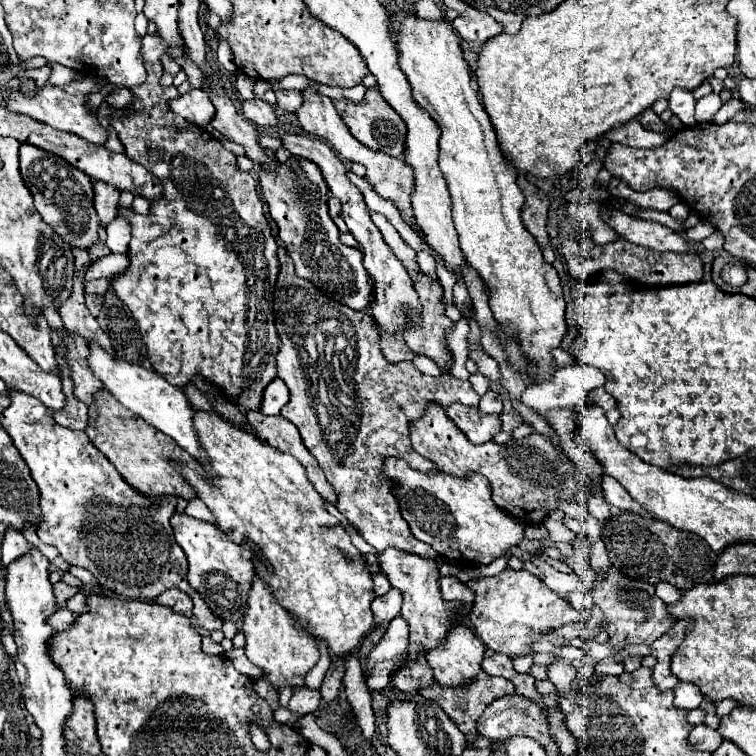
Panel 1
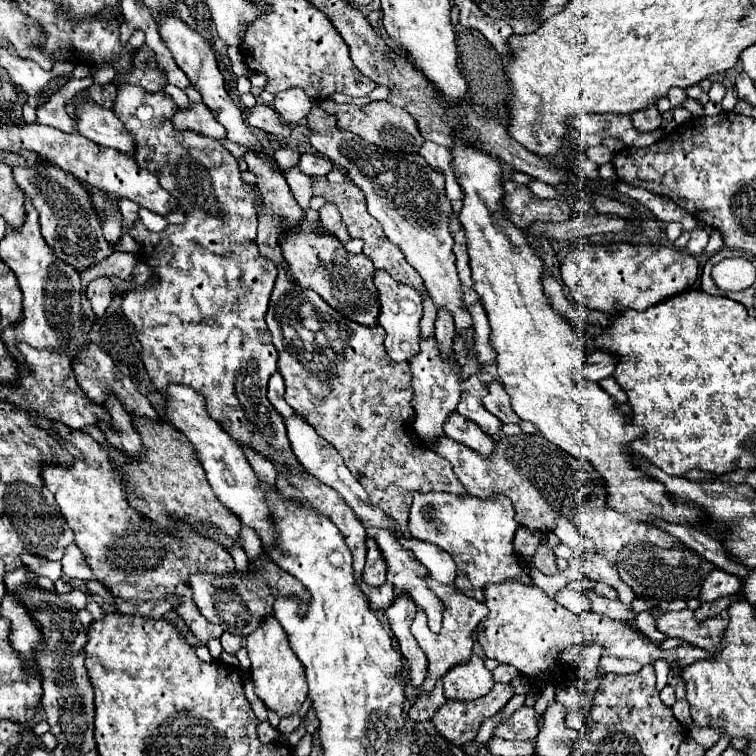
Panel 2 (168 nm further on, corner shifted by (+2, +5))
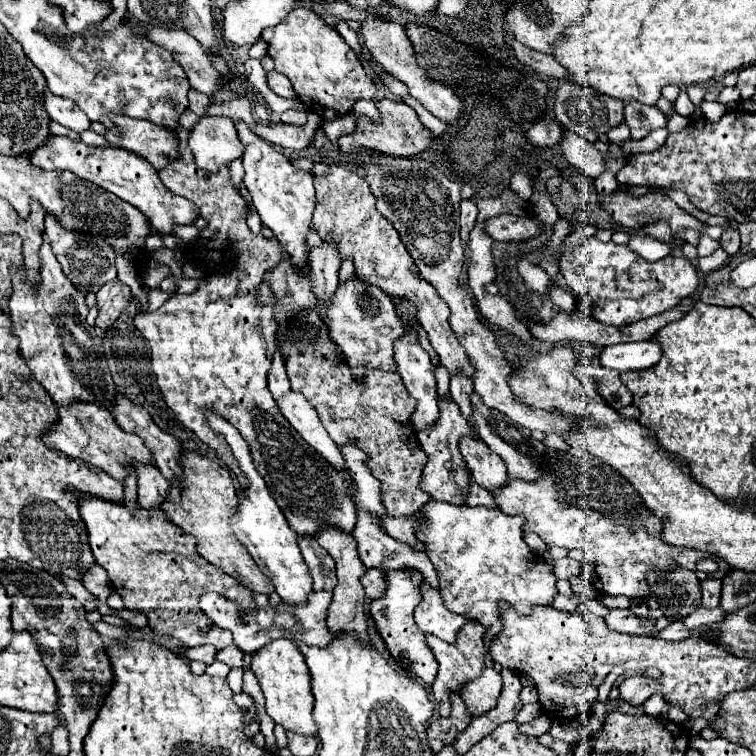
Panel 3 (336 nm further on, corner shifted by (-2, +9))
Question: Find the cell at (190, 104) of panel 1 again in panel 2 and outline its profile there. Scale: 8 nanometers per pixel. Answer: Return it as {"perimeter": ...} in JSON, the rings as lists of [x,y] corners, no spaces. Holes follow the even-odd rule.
{"perimeter":[[[190,103],[188,109],[176,109],[172,123],[176,125],[176,129],[190,129],[196,133],[204,133],[212,139],[226,137],[224,127],[214,119],[206,103]]]}

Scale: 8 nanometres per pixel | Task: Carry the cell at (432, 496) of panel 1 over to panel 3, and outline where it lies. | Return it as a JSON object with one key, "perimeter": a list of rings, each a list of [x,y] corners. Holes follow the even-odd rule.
{"perimeter":[[[430,501],[422,507],[424,521],[416,525],[418,537],[426,541],[426,553],[432,559],[432,565],[436,567],[440,575],[440,593],[444,599],[444,605],[448,611],[464,615],[466,619],[474,619],[482,623],[486,629],[498,631],[502,625],[500,621],[500,603],[506,601],[514,611],[520,615],[530,615],[532,607],[548,607],[552,605],[556,597],[556,577],[552,567],[544,560],[534,557],[534,553],[528,549],[528,545],[522,539],[522,527],[524,519],[510,517],[502,513],[500,509],[488,509],[488,507],[456,507],[450,503],[438,503]]]}

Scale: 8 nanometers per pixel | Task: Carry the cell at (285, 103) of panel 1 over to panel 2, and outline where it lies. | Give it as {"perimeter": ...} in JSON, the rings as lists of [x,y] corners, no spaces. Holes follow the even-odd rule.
{"perimeter":[[[290,87],[288,91],[274,95],[274,109],[288,125],[300,123],[300,119],[304,119],[312,107],[314,99],[308,97],[304,91],[300,91],[300,87]]]}

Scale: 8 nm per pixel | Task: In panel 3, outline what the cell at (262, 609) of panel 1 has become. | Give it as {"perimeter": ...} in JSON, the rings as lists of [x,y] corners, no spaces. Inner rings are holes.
{"perimeter":[[[278,639],[252,657],[250,669],[254,671],[260,683],[260,689],[266,699],[266,713],[274,719],[274,723],[282,725],[286,731],[304,737],[314,737],[316,735],[316,723],[312,719],[314,695],[308,679],[308,665],[304,663],[304,655],[300,655],[300,649],[288,639]]]}

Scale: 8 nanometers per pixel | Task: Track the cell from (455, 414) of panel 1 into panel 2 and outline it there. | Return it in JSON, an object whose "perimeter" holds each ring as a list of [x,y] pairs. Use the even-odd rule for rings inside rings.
{"perimeter":[[[454,411],[450,419],[444,423],[444,433],[456,439],[458,443],[464,443],[466,447],[480,451],[482,455],[490,455],[494,449],[494,441],[488,439],[488,435],[484,435],[484,431],[476,427],[476,423],[468,423],[468,419],[460,417],[458,411]]]}

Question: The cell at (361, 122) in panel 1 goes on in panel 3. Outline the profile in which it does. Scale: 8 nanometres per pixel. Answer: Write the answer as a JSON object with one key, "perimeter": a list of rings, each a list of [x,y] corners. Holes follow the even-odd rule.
{"perimeter":[[[380,99],[376,105],[382,113],[380,123],[370,125],[366,119],[358,119],[358,131],[354,135],[346,135],[338,141],[338,145],[344,153],[358,153],[362,149],[372,149],[372,151],[378,151],[384,155],[408,157],[408,155],[416,155],[430,147],[432,133],[420,123],[420,119],[412,107],[408,107],[404,101],[396,101],[396,99]]]}

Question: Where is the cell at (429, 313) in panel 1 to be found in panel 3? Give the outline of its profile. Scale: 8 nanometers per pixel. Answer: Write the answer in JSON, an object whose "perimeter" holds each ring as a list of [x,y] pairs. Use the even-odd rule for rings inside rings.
{"perimeter":[[[440,399],[440,419],[438,419],[438,423],[416,435],[420,447],[428,455],[428,463],[426,463],[422,479],[420,479],[420,489],[426,491],[430,495],[430,499],[448,501],[452,505],[464,505],[464,495],[468,495],[468,487],[470,487],[470,483],[468,483],[470,473],[468,473],[464,457],[458,449],[458,443],[468,433],[470,433],[470,427],[468,427],[466,419],[462,417],[460,409],[456,407],[456,403]]]}

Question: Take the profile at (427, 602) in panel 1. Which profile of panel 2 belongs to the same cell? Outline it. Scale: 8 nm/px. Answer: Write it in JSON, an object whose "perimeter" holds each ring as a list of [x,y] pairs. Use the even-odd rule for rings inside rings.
{"perimeter":[[[430,575],[424,577],[426,585],[430,591],[434,591],[442,603],[444,603],[444,619],[442,619],[442,631],[440,633],[432,633],[428,629],[428,619],[424,619],[424,613],[418,609],[416,617],[414,617],[414,623],[412,623],[412,635],[416,637],[418,645],[422,647],[422,651],[426,653],[428,657],[428,675],[432,679],[440,679],[450,667],[454,667],[456,663],[462,663],[466,661],[470,655],[472,655],[472,631],[476,629],[476,625],[488,615],[488,609],[484,603],[472,599],[472,597],[466,597],[466,595],[460,595],[460,591],[456,591],[456,587],[446,587],[446,585],[440,585],[436,583]]]}

